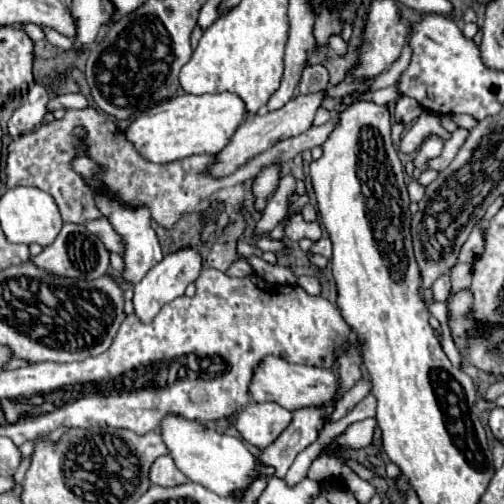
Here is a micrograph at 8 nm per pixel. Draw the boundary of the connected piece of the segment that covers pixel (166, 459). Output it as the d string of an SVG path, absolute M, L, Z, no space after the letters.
M162 455L154 461L152 469L150 469L150 481L154 485L162 485L162 487L174 487L174 485L182 485L188 479L176 469L174 461L170 455Z

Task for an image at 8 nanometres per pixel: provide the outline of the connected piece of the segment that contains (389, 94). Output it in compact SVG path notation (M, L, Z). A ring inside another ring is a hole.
M388 87L388 89L374 91L374 93L363 94L359 97L359 100L374 102L376 105L386 105L386 103L394 101L396 97L398 97L398 91L396 91L396 87Z

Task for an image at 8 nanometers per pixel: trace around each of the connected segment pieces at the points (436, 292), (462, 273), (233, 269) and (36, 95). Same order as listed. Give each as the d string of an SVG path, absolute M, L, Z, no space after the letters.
M444 275L444 277L436 279L436 283L432 287L432 299L434 301L446 301L448 293L450 293L450 281L448 281L448 275Z
M458 263L450 273L452 295L456 295L458 291L468 289L470 287L470 279L472 279L472 263Z
M236 261L236 263L232 263L232 265L228 267L228 271L226 271L228 277L246 277L246 275L250 275L250 273L252 273L252 267L250 267L246 261Z
M42 85L30 87L26 101L22 103L20 109L14 111L14 115L8 121L8 133L12 137L16 137L16 135L22 135L26 131L32 131L46 115L46 105L48 105L46 89Z

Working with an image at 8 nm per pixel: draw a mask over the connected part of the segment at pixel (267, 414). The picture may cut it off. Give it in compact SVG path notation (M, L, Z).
M250 403L240 409L234 427L246 443L264 449L268 447L292 421L292 413L278 403Z

